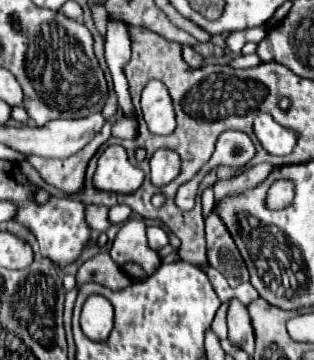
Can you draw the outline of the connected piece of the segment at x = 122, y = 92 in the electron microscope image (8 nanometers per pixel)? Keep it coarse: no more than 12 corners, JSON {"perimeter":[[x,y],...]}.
{"perimeter":[[109,17],[105,57],[123,115],[135,119],[125,65],[129,25]]}

